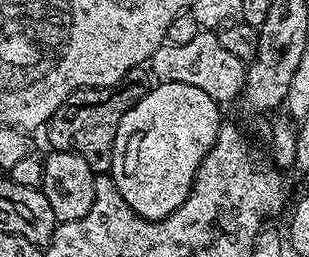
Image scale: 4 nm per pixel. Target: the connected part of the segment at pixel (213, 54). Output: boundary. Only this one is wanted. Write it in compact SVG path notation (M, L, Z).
M200 30L197 38L183 43L182 46L163 43L151 55L149 68L155 71L156 81L185 82L189 86L197 86L197 90L205 90L205 94L209 94L209 98L217 102L238 101L243 91L243 83L247 80L245 61L229 54L229 50L221 46L218 35L211 30Z

